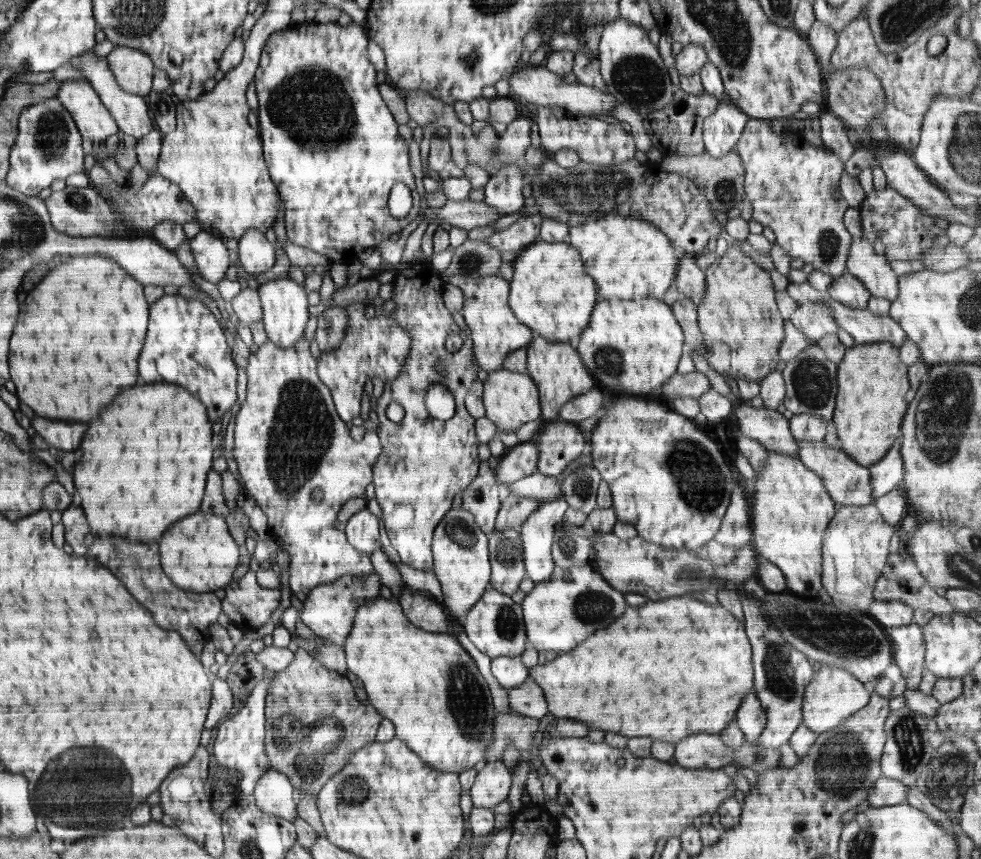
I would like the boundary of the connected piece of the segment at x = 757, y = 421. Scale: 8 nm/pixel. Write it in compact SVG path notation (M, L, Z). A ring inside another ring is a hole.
M747 401L733 406L738 428L748 438L757 440L768 451L799 458L798 445L789 429L789 420L778 410L756 408Z

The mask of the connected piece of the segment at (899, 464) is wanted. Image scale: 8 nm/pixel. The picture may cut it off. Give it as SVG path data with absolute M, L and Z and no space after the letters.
M899 436L884 458L869 466L871 495L880 498L902 485L904 465L900 454Z

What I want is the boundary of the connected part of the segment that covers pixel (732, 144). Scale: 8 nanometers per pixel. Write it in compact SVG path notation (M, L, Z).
M719 103L716 110L703 120L705 151L720 158L735 150L749 116L729 103Z

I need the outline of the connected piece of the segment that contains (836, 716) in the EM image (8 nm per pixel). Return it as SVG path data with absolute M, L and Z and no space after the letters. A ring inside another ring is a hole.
M822 664L819 670L814 671L803 694L803 724L818 735L830 732L838 728L844 720L850 720L850 716L857 710L864 708L870 697L871 694L864 689L864 683L860 682L851 672L840 667Z

